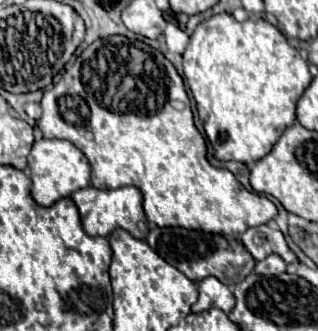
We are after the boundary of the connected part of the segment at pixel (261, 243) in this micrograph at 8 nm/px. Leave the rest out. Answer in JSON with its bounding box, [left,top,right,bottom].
[241,224,297,264]

